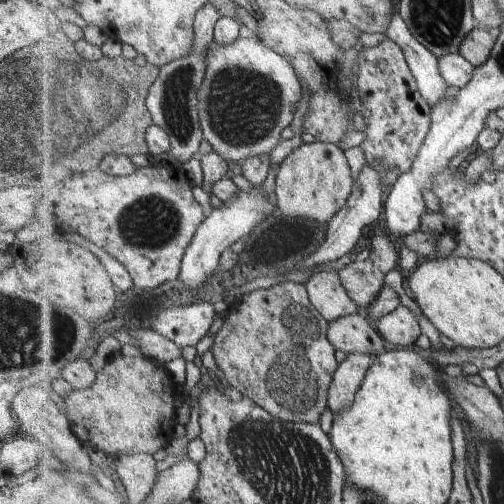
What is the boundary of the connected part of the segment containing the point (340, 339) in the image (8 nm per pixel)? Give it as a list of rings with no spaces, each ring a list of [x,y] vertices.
[[[357,312],[330,322],[328,339],[337,350],[343,351],[347,356],[353,353],[380,354],[382,352],[383,337],[365,317],[366,313]]]

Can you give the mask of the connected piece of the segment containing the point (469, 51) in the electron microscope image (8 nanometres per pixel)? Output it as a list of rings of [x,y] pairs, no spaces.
[[[478,26],[465,37],[463,44],[460,46],[460,53],[473,66],[484,65],[501,33],[502,29],[499,27],[488,29],[487,27]]]

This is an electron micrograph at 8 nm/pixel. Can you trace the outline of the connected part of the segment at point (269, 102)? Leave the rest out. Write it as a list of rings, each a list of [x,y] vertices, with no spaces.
[[[254,35],[246,38],[239,37],[234,43],[228,45],[219,45],[217,42],[212,42],[209,46],[206,54],[206,71],[204,81],[199,89],[199,112],[200,121],[203,129],[203,138],[211,146],[211,152],[220,154],[228,163],[234,162],[241,165],[243,162],[247,162],[249,158],[255,158],[255,156],[267,156],[277,144],[281,142],[281,130],[285,130],[293,122],[295,118],[295,109],[301,100],[301,88],[302,84],[300,78],[297,76],[296,70],[291,66],[291,63],[281,56],[277,51],[266,47],[259,38]]]

